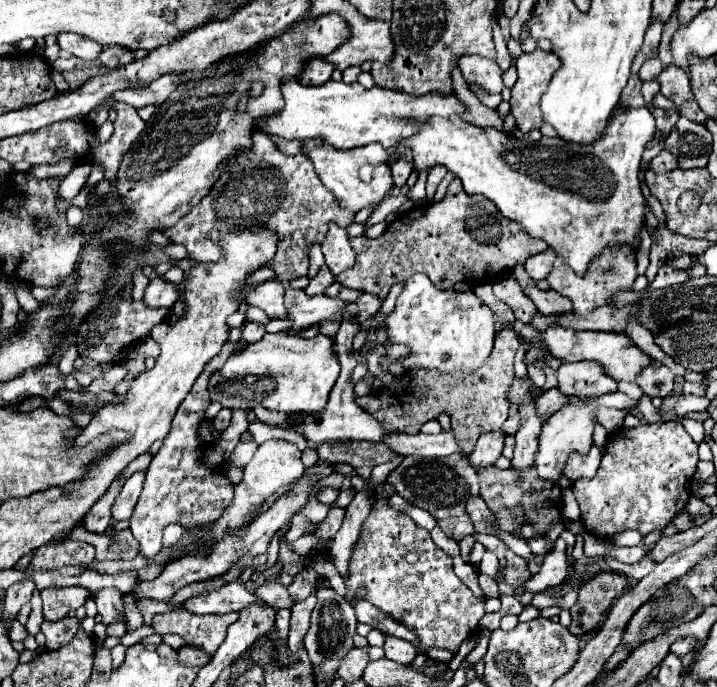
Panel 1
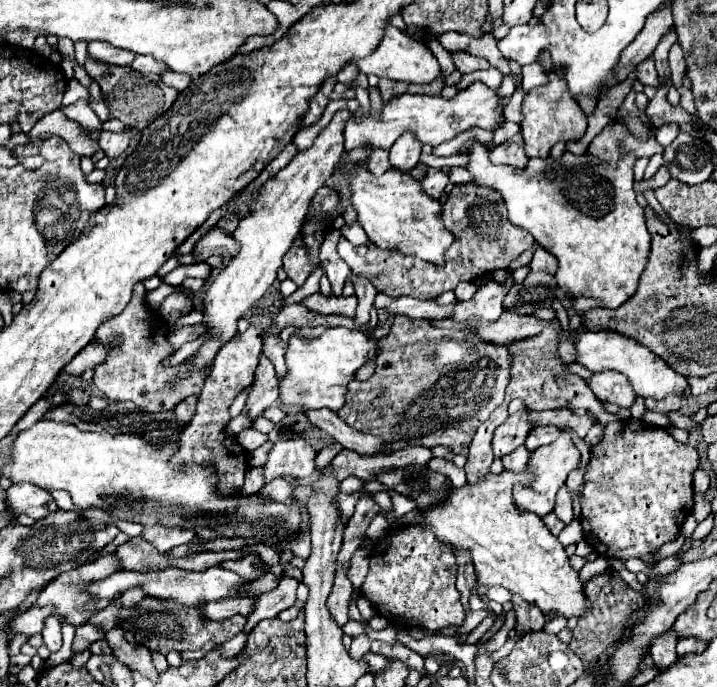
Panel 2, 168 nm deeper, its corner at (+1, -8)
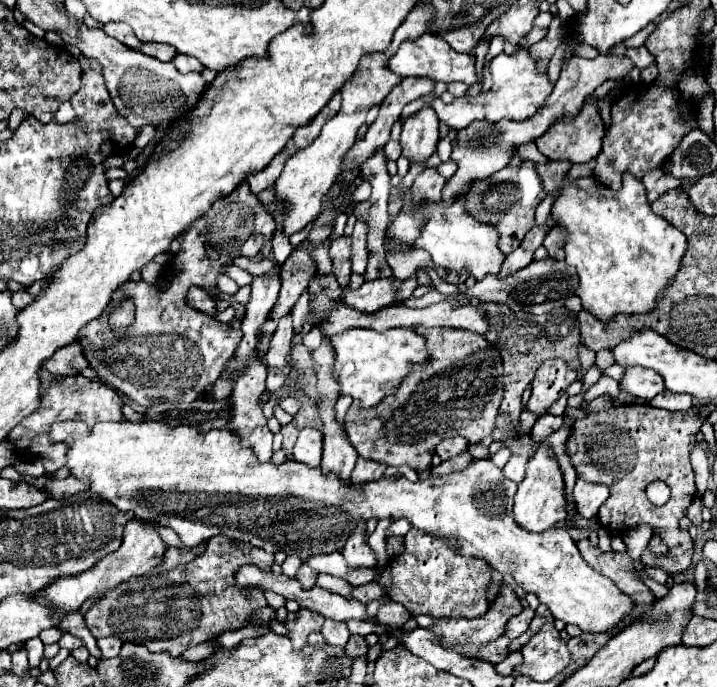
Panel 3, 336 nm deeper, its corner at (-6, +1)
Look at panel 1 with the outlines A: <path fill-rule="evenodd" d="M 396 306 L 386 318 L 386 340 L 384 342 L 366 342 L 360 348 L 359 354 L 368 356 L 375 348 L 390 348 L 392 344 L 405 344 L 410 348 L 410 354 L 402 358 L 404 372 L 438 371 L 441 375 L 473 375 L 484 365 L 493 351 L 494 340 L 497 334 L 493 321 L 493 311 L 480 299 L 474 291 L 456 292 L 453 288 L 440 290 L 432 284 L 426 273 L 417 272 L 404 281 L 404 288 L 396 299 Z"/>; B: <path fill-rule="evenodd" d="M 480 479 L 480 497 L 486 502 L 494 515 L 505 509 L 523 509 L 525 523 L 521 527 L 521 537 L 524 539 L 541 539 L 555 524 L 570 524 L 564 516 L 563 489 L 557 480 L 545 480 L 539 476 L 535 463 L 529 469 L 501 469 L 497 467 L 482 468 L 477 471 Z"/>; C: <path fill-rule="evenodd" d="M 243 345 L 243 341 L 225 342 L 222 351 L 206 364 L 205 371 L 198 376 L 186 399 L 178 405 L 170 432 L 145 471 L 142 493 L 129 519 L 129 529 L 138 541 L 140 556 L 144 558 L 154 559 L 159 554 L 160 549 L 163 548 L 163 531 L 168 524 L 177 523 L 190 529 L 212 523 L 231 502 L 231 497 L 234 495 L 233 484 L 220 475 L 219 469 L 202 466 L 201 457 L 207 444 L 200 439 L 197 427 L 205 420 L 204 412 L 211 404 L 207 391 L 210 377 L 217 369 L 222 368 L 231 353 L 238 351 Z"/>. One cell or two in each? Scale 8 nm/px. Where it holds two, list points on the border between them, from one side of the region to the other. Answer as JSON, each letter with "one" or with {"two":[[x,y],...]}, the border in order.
{"A":"one","B":"one","C":"one"}

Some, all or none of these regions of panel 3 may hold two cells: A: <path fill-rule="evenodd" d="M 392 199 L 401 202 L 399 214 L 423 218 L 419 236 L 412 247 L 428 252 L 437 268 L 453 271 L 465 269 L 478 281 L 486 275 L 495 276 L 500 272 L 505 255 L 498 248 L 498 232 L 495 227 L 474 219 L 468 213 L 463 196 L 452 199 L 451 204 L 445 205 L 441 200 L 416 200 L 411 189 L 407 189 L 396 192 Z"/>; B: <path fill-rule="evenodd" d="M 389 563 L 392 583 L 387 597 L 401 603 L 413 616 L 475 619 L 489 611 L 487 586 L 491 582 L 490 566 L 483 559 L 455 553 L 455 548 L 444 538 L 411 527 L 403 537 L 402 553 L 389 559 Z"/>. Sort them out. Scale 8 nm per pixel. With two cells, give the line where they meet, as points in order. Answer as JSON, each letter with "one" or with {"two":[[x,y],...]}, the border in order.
{"A":"one","B":"one"}

